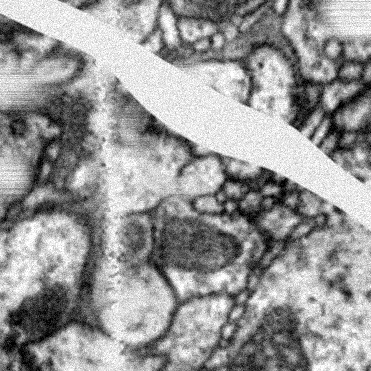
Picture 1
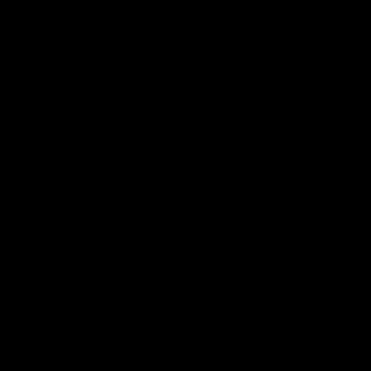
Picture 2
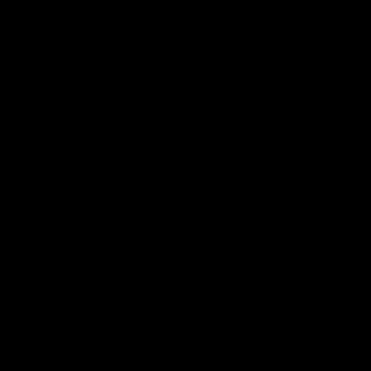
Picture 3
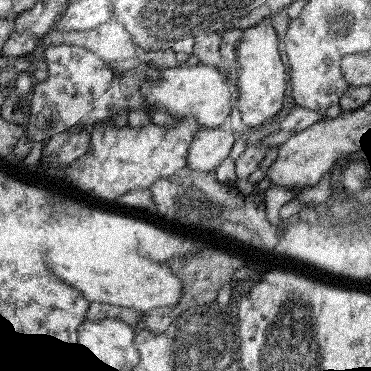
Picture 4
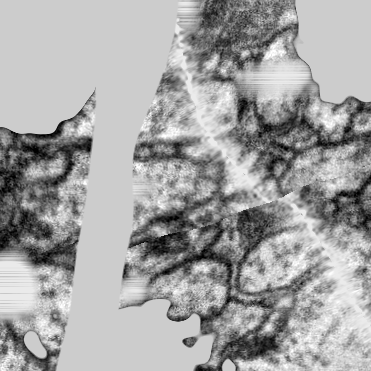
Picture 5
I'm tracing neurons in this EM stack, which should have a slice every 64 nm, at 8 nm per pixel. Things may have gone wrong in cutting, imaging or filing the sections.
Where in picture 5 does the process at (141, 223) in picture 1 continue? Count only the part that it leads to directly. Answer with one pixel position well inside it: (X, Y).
(187, 238)

